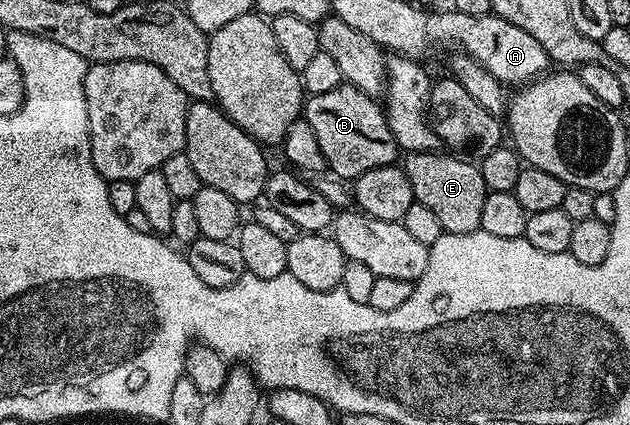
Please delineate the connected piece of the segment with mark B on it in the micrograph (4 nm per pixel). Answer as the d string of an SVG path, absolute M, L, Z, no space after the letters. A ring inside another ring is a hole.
M343 83L332 87L332 91L324 91L324 95L307 96L304 101L304 120L312 127L312 131L316 131L320 151L324 151L327 170L339 179L356 179L364 175L364 171L392 165L399 160L397 157L400 156L400 150L390 130L385 108L356 87Z

